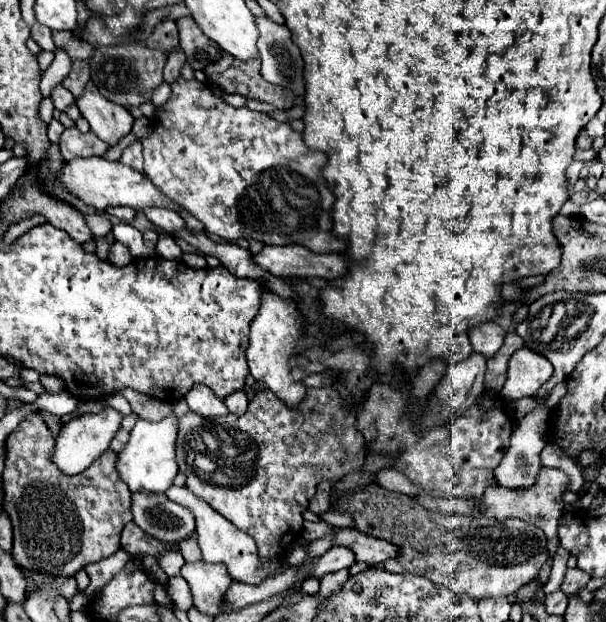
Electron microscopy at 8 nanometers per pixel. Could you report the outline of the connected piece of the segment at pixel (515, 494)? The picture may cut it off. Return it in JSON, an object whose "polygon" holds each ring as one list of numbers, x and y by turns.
{"polygon":[[541,467,537,481,531,487,521,487,521,489,503,489,503,487,489,487,489,491,485,491,485,499,479,503,483,507,483,513,487,517,495,517,495,519,505,519,505,517,519,517,527,523,537,525,545,537,547,537,547,553,549,559,547,563,541,567,539,575,537,575,537,589,535,589,535,601,543,601,545,593,543,587,551,575,551,565,553,565,553,557,559,549,559,537,557,537,557,529,559,529,559,519,565,511,565,503,563,503,563,493,569,489,569,477,561,471,561,469,549,469,549,467]]}

